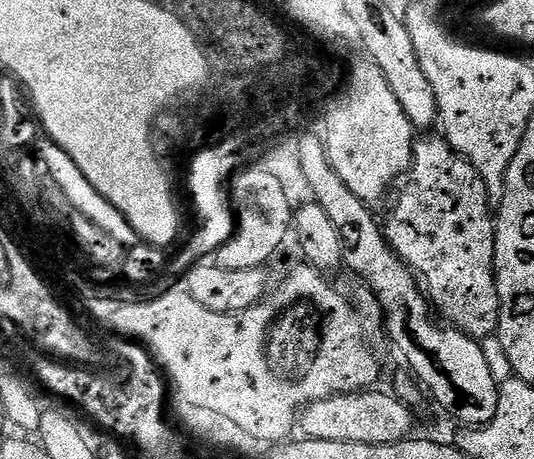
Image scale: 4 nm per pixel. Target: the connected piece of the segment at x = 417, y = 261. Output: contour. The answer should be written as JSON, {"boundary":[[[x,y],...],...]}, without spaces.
{"boundary":[[[432,135],[421,136],[424,138],[415,142],[412,168],[408,170],[403,182],[404,190],[396,197],[396,206],[388,217],[388,225],[386,221],[388,244],[422,282],[433,310],[449,326],[459,329],[467,337],[490,337],[500,327],[494,205],[482,175],[474,171],[472,164],[452,150],[443,136],[428,136]]]}

